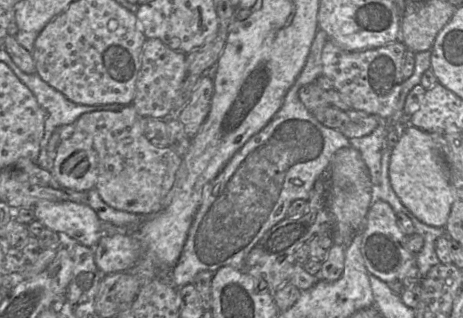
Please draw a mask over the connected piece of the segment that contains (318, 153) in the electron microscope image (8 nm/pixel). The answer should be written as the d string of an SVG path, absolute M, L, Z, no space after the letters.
M317 30L306 63L287 91L283 103L272 119L259 132L254 134L229 160L220 173L202 191L201 203L189 228L182 253L171 267L174 285L181 288L194 283L200 271L215 273L223 266L242 269L251 249L263 235L279 221L287 217L287 210L296 199L308 200L316 180L328 171L331 159L337 150L352 146L350 139L339 130L322 125L305 107L298 96L299 89L312 84L322 76L322 49L328 41L328 35Z

